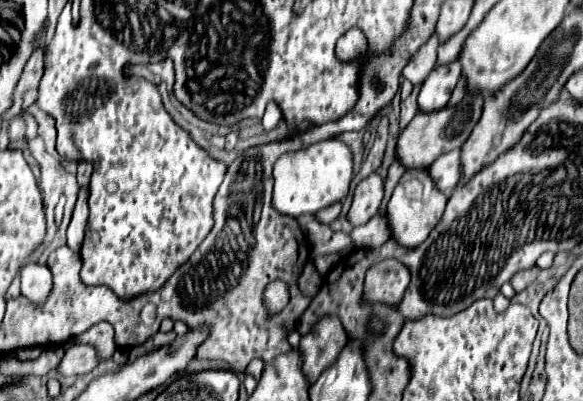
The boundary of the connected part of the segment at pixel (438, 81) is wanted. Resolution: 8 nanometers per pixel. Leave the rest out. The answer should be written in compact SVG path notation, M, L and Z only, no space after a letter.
M457 61L447 63L447 65L437 65L421 85L421 91L417 97L419 111L433 113L433 111L443 109L459 77L461 77L461 65Z

